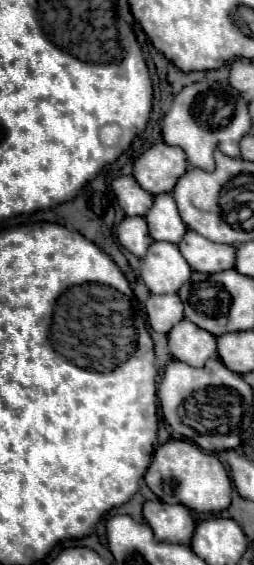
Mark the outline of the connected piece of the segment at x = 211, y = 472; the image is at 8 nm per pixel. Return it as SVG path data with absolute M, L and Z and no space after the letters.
M167 441L157 447L153 461L145 473L145 483L149 489L165 503L183 503L193 511L223 511L231 503L231 479L221 465L221 461L201 451L191 441Z

